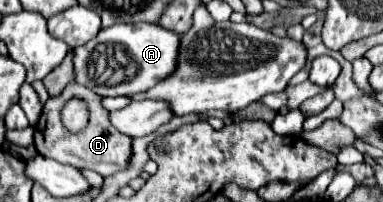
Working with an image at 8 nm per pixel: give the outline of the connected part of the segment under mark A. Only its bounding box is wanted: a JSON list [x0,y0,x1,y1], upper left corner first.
[73,24,179,96]

